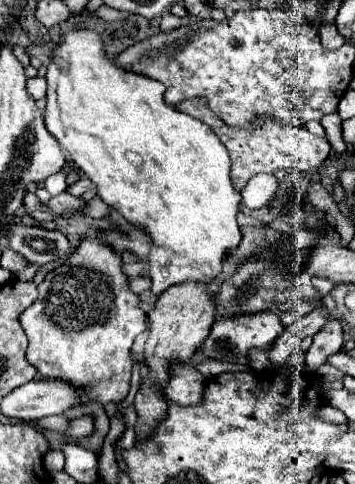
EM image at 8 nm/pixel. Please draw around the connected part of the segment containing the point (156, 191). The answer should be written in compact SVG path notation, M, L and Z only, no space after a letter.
M79 28L79 30L69 30L61 36L59 46L53 52L51 64L47 64L46 81L49 84L49 92L47 92L47 104L45 104L45 126L47 130L57 138L57 142L61 144L61 148L69 154L71 162L77 164L79 170L83 170L91 182L97 188L99 198L111 206L113 210L117 210L125 220L129 220L135 226L141 226L147 234L151 234L153 238L153 250L149 254L149 266L151 266L151 292L155 296L159 296L161 292L165 292L169 286L173 284L183 284L183 282L191 282L191 280L201 280L201 282L211 282L223 266L223 252L227 252L229 248L235 248L241 240L241 232L235 220L235 214L239 212L239 204L241 204L241 194L233 188L229 170L231 170L231 160L229 160L229 150L221 144L221 140L217 138L217 134L203 124L201 120L189 116L189 114L181 114L179 110L175 110L173 106L169 106L163 100L165 94L165 86L157 80L145 78L141 74L133 74L121 66L117 66L113 60L109 60L107 52L105 52L105 42L103 36L97 34L95 30L87 30L87 28Z

